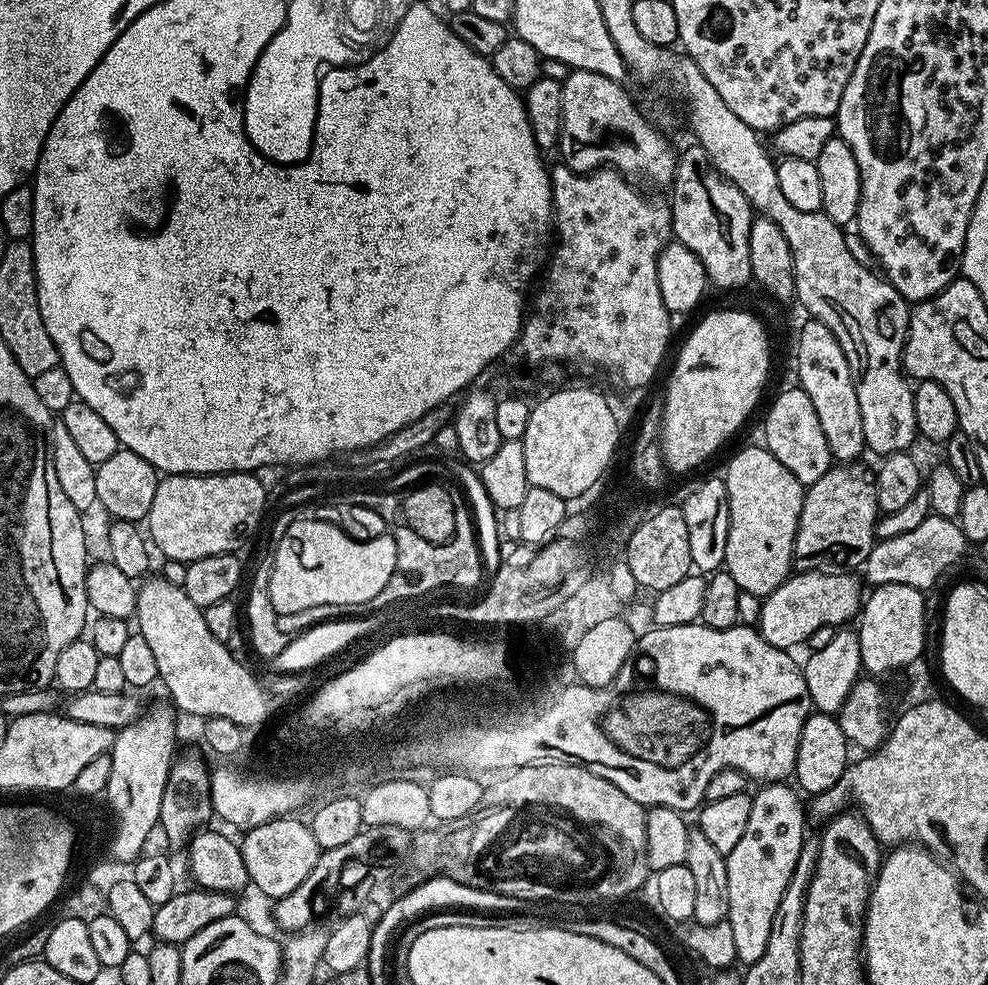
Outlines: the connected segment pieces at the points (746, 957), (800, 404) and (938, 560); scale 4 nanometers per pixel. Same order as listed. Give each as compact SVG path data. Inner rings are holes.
M768 782L757 788L760 789L752 796L746 831L738 846L726 854L727 921L730 930L734 930L736 959L744 966L758 962L766 951L770 926L774 926L774 914L778 914L778 902L782 902L782 894L786 894L798 854L806 843L806 804L800 801L801 793L788 782Z
M792 386L785 392L778 393L776 401L769 406L768 413L764 416L762 444L805 486L818 482L822 474L834 467L830 445L827 444L826 434L818 423L818 414L810 402L810 394L806 394L799 386Z
M930 514L924 519L922 526L909 530L907 534L898 534L898 538L877 540L872 545L867 562L862 565L862 576L867 583L869 580L869 585L872 586L912 584L915 588L928 590L965 552L966 541L955 519Z

